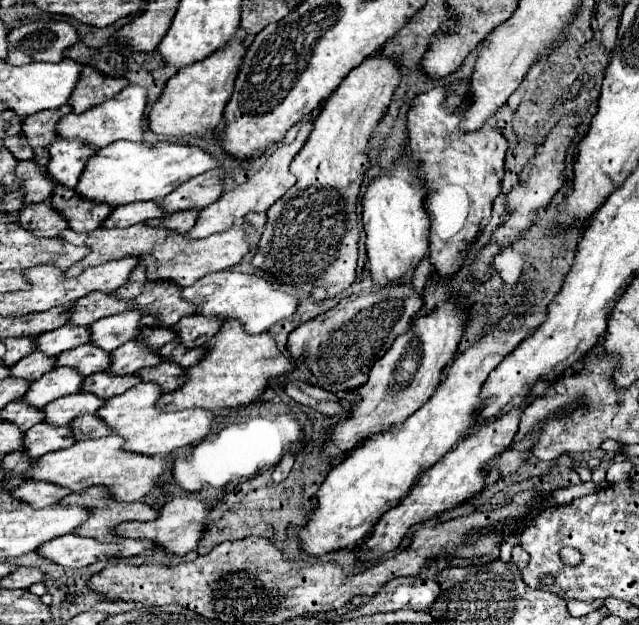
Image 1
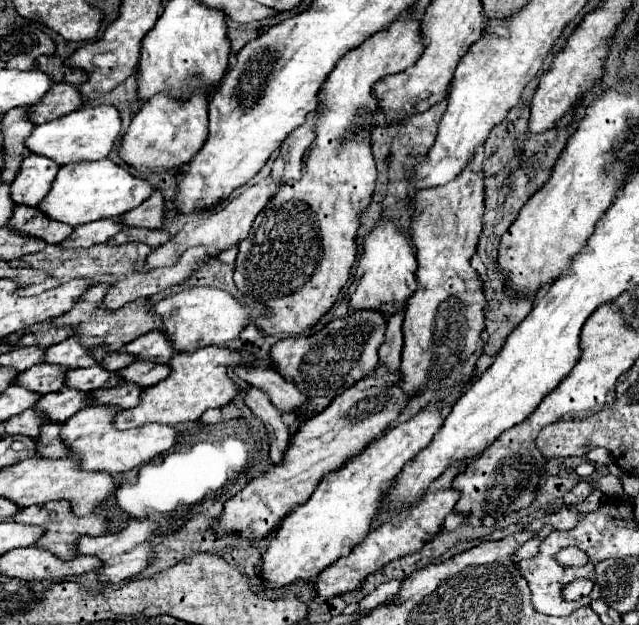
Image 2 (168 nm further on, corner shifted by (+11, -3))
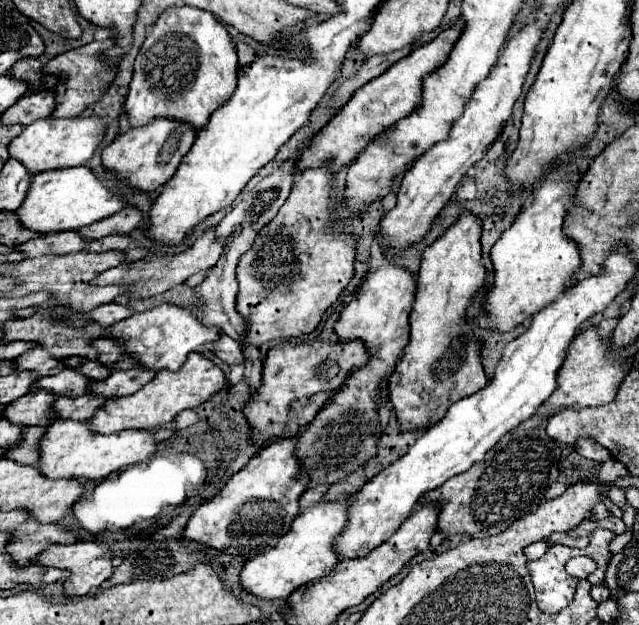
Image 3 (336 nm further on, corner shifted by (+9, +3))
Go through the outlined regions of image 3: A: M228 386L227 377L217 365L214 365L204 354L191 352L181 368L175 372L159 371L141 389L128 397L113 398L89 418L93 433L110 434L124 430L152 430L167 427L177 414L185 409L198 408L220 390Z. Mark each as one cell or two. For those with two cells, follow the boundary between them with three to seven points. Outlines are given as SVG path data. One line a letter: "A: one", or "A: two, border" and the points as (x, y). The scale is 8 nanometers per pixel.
A: one

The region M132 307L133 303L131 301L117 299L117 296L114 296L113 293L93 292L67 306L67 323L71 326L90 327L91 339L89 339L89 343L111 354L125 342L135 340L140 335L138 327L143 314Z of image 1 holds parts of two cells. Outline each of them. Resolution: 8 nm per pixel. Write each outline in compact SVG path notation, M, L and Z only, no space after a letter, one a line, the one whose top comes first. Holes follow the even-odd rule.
M93 292L67 306L68 325L90 327L90 324L116 313L131 310L131 301L117 299L113 293Z
M131 309L101 318L90 324L91 339L89 343L111 354L125 342L137 339L140 335L139 322L143 314Z

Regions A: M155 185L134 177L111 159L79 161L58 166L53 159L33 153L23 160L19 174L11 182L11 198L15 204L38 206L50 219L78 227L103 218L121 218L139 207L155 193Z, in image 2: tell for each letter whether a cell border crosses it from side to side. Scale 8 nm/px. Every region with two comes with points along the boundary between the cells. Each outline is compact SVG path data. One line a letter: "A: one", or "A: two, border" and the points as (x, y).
A: two, border (60, 166), (52, 181), (51, 189), (38, 205)

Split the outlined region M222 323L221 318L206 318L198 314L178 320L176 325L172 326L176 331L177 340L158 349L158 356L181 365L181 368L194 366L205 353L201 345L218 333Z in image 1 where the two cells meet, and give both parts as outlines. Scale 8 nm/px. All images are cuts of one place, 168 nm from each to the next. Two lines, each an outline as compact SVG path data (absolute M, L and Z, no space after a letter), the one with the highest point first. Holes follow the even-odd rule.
M196 314L178 320L172 328L176 331L177 339L184 344L185 348L192 350L192 348L201 347L214 334L217 334L222 323L221 318L206 318L206 316Z
M177 339L162 346L162 348L158 349L157 353L163 360L175 362L175 364L181 365L181 368L187 369L197 364L203 358L205 351L201 347L188 350Z

